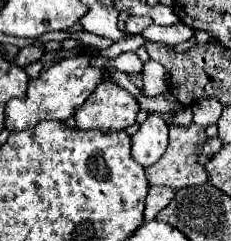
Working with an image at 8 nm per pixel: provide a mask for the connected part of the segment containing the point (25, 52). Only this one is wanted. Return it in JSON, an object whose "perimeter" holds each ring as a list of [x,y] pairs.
{"perimeter":[[[30,45],[30,47],[24,47],[24,49],[20,49],[20,53],[18,53],[18,57],[16,57],[16,65],[20,65],[20,67],[26,67],[28,63],[32,63],[32,61],[38,61],[40,57],[42,57],[42,53],[44,53],[44,49],[42,47],[34,47],[34,45]]]}

